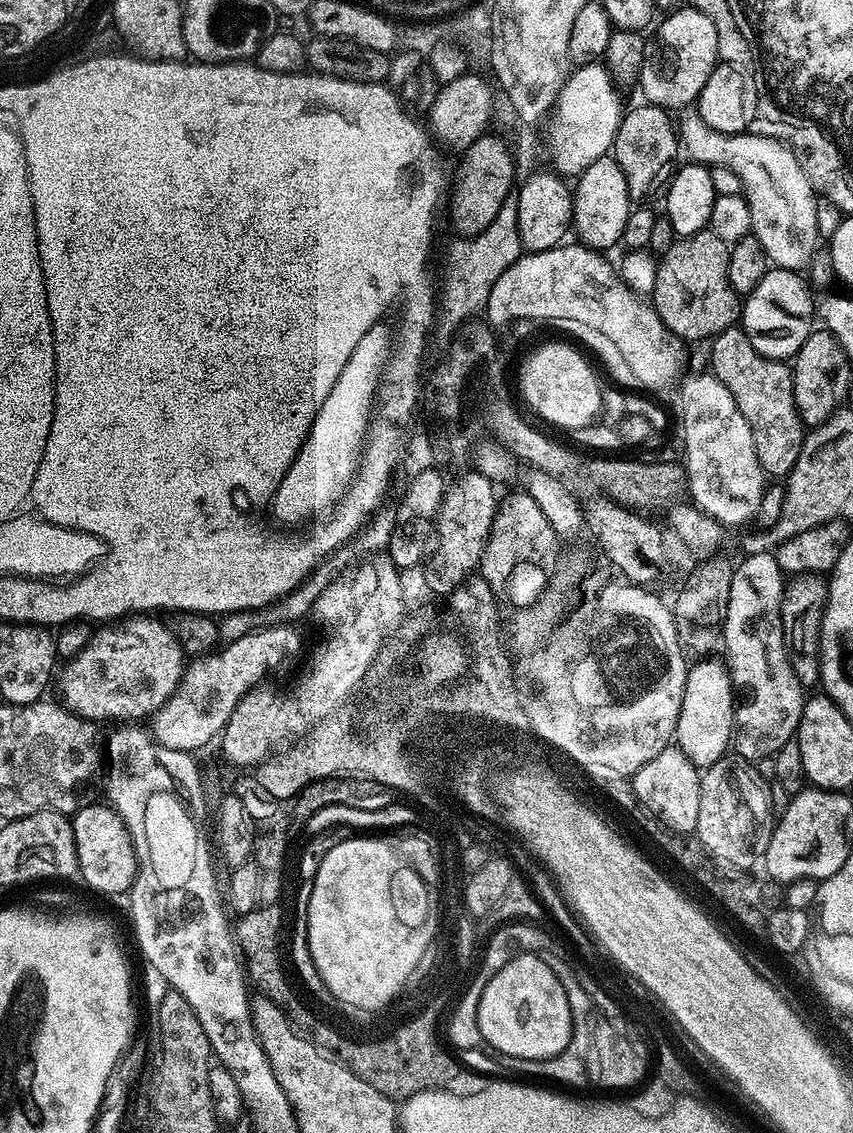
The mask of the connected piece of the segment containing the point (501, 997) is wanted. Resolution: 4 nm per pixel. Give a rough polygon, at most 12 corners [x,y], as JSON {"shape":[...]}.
{"shape":[[540,954],[486,982],[483,1043],[554,1058],[572,1033],[566,990]]}

